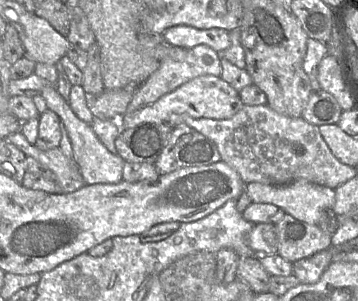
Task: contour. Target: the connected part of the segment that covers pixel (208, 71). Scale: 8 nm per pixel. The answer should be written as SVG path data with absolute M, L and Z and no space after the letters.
M207 45L187 50L184 61L166 58L158 69L136 90L125 114L133 113L157 101L182 84L201 75L221 76L219 54Z

